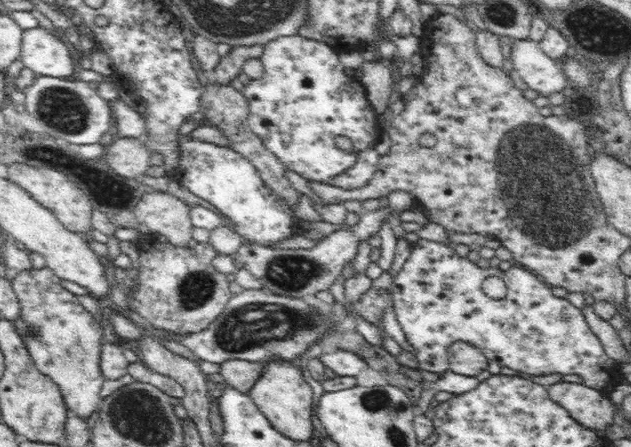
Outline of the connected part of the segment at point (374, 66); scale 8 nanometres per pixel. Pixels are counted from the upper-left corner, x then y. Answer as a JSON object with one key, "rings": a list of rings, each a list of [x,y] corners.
{"rings":[[[365,60],[359,70],[361,71],[359,80],[366,89],[368,101],[380,116],[389,110],[389,97],[393,95],[391,90],[393,79],[389,67],[377,60]]]}

